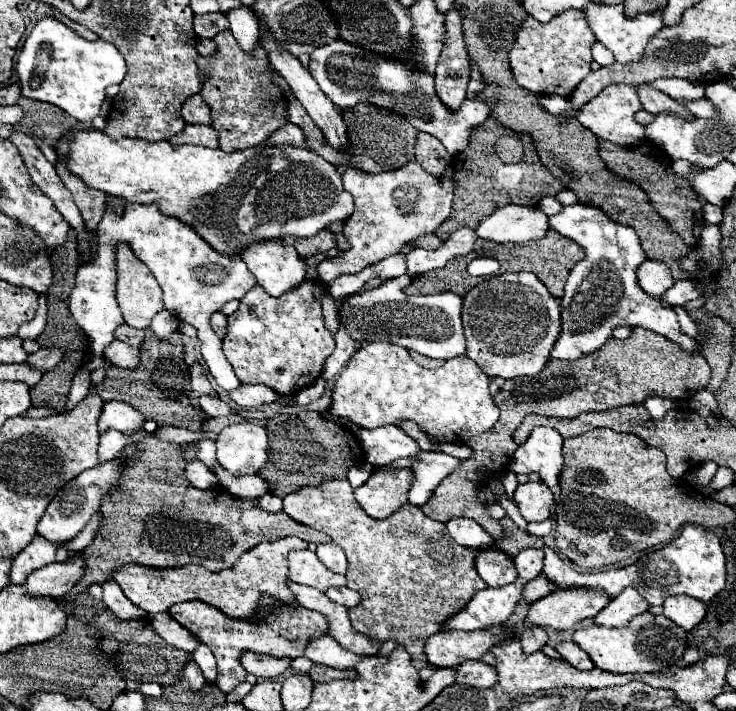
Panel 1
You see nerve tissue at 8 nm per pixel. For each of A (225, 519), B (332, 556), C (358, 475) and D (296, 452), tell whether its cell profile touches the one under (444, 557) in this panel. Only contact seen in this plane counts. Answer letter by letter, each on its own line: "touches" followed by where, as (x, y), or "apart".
A: touches (307, 525)
B: touches (343, 553)
C: touches (350, 483)
D: touches (314, 485)

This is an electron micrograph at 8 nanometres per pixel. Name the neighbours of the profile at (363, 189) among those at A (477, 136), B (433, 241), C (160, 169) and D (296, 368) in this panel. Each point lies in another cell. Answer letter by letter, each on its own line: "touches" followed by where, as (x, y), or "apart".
A: touches (452, 202)
B: touches (422, 236)
C: touches (349, 193)
D: touches (321, 281)

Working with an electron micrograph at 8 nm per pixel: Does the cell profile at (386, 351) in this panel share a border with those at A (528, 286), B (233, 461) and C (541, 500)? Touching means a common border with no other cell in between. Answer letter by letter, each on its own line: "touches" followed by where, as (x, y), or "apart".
A: touches (477, 365)
B: apart
C: apart

